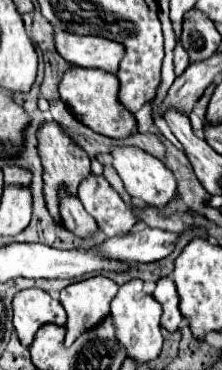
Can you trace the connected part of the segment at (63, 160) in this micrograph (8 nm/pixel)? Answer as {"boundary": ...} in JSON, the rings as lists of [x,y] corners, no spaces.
{"boundary":[[[44,123],[38,131],[38,153],[44,167],[44,199],[50,215],[54,221],[62,223],[58,213],[58,193],[60,189],[66,189],[70,195],[78,195],[78,185],[90,175],[90,159],[88,155],[72,143],[72,139],[62,131],[56,123]]]}

